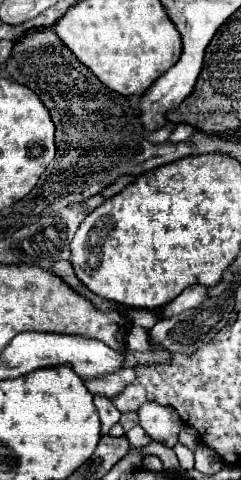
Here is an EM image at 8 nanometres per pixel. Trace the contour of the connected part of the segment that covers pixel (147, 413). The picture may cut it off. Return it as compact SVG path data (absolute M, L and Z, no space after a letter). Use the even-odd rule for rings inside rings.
M148 402L140 406L138 416L140 416L140 426L150 438L164 442L170 448L176 444L178 432L182 428L182 420L174 408Z

